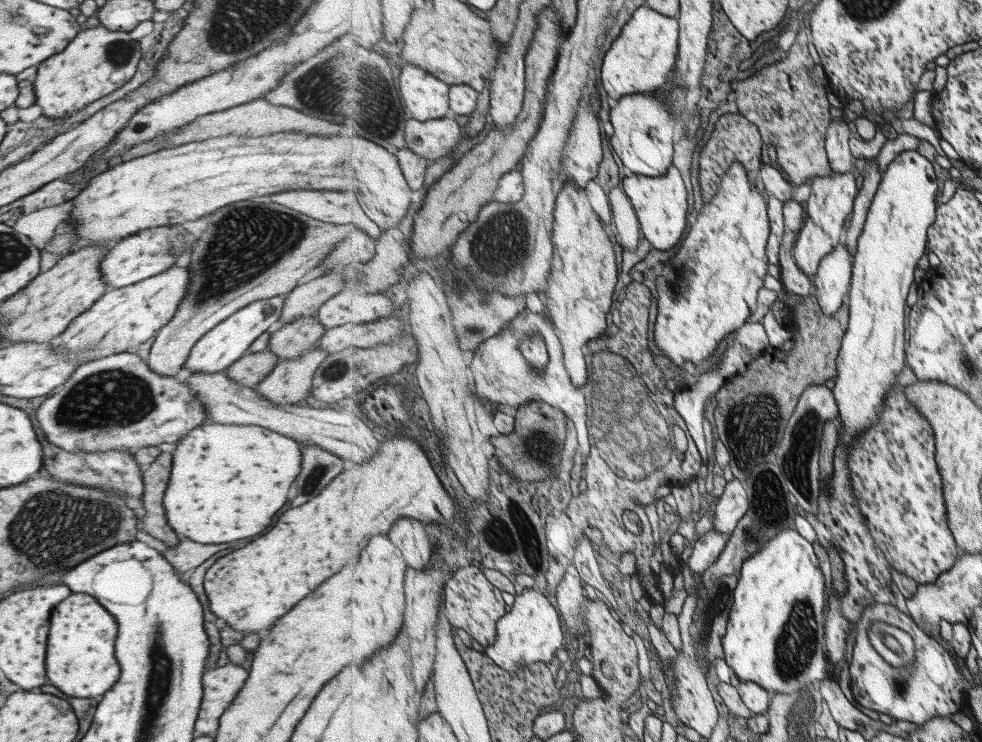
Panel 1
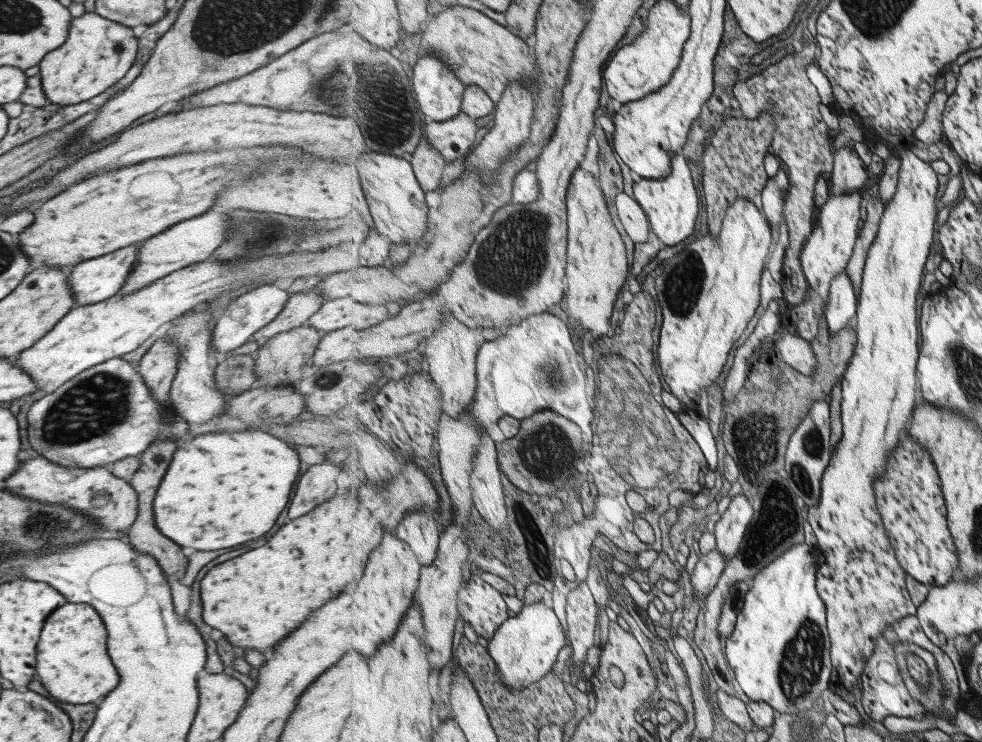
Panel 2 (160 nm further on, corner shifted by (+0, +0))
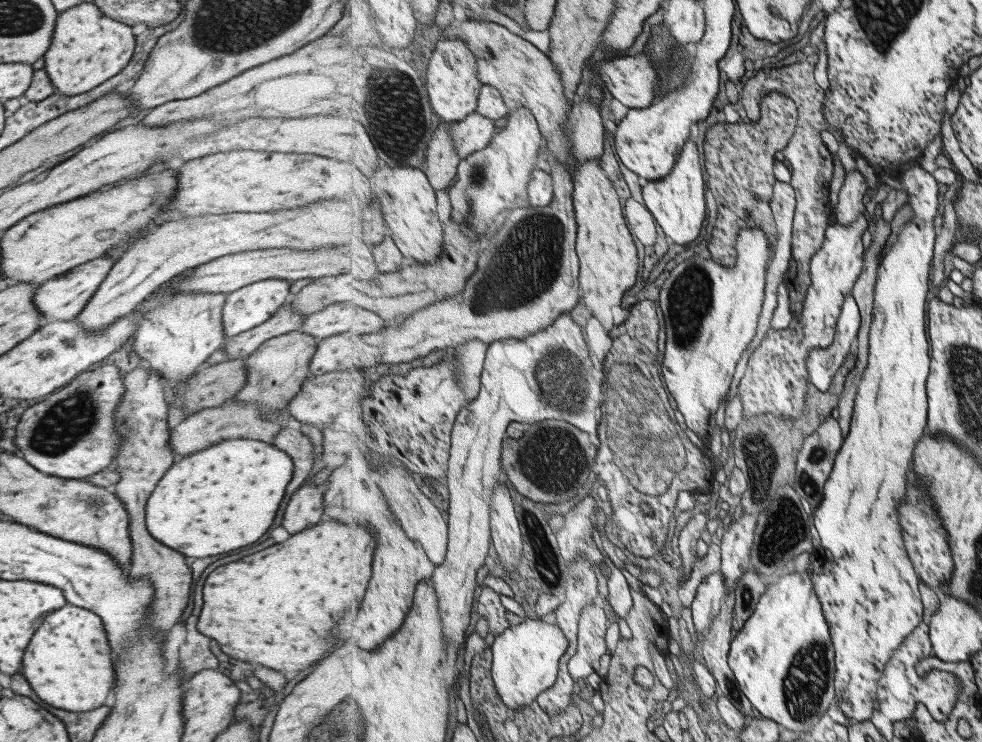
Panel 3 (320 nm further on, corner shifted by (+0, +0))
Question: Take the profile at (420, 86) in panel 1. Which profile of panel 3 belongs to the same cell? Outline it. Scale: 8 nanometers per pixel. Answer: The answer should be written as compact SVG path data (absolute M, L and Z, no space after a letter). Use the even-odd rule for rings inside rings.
M442 38L427 49L425 56L427 88L436 114L445 123L465 120L478 109L481 89L484 87L482 79L479 78L477 55L461 39Z

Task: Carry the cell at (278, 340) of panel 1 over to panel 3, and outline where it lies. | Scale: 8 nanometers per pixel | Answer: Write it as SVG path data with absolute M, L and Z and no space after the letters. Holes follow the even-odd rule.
M291 331L262 342L245 360L245 386L231 400L257 403L259 413L275 414L286 409L287 403L299 393L302 384L310 377L309 362L317 339L305 333Z

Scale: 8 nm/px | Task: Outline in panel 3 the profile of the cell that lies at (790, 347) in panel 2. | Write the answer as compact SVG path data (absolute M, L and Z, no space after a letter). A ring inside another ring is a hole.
M848 294L839 317L834 343L829 348L813 348L807 358L809 382L819 392L831 389L835 375L855 351L861 325L860 306L853 294Z

